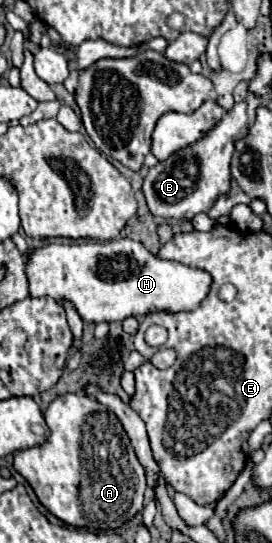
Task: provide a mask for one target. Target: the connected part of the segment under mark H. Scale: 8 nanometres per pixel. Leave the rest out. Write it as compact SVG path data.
M117 238L107 242L83 242L83 244L45 244L27 254L25 276L29 282L29 296L51 296L57 304L71 302L85 322L115 322L129 316L145 316L157 310L193 310L207 296L211 286L211 276L203 270L183 266L179 262L169 262L153 256L141 242L131 238Z

